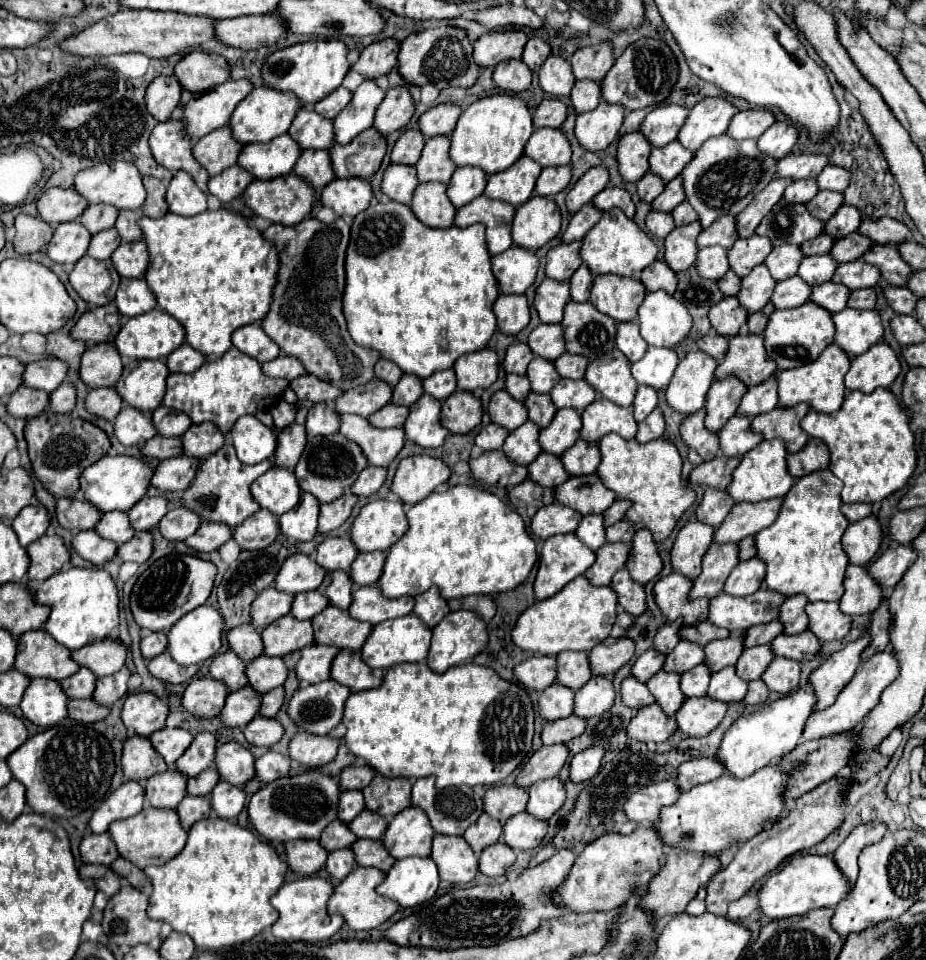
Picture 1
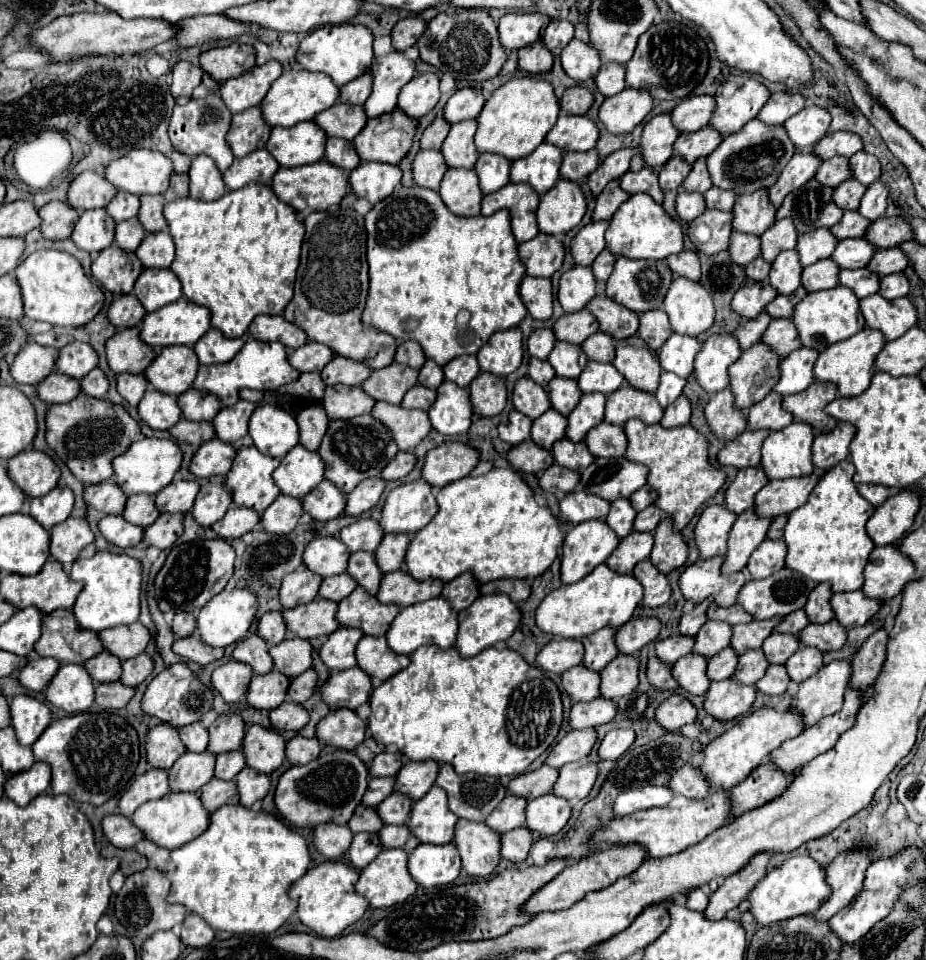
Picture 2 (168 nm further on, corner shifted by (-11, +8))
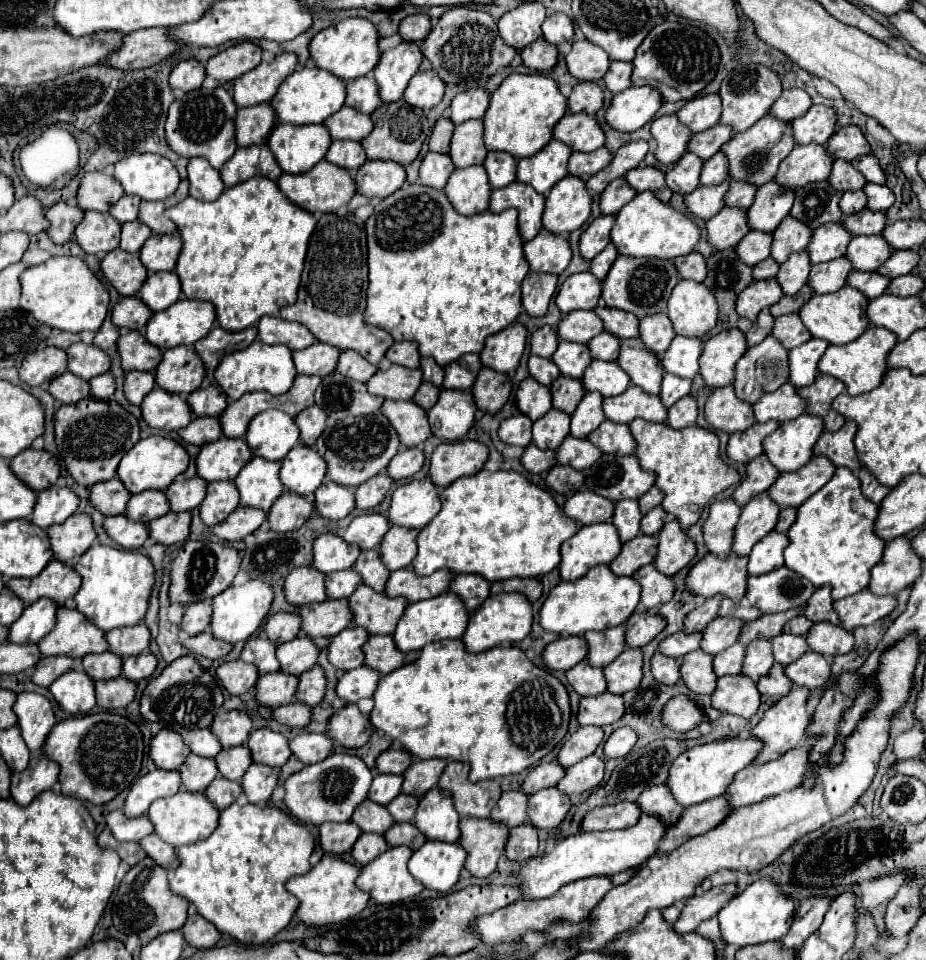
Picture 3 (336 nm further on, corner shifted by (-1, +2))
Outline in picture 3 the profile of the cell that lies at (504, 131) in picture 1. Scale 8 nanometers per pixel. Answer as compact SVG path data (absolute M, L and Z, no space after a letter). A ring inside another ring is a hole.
M512 73L502 81L502 85L490 97L490 107L484 115L484 143L490 151L506 151L506 153L514 155L516 159L532 157L544 145L548 145L548 141L552 139L554 125L564 117L566 111L568 111L566 97L560 93L558 83L552 77L548 77L544 73L532 73L532 75Z

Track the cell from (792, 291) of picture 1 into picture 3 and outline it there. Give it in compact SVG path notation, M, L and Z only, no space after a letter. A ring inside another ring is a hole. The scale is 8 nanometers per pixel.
M838 257L828 263L812 265L808 285L814 289L814 293L832 293L846 285L848 273L852 271L852 263L848 257Z

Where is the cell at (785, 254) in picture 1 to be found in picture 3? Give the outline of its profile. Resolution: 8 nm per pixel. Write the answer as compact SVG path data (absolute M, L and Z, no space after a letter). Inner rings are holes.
M842 221L820 225L818 229L814 229L812 241L808 245L810 261L824 263L824 261L842 257L850 239L852 239L852 235L848 233L848 229L844 229Z

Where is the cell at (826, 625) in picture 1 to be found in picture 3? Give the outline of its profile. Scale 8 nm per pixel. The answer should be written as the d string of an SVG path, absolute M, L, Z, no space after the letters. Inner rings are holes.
M866 589L862 593L836 601L834 609L842 619L842 627L850 631L860 625L876 623L878 619L890 615L896 605L898 601L894 595L874 595Z

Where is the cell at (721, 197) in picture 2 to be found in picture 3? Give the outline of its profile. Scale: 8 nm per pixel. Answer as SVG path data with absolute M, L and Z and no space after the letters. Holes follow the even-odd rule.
M732 181L730 191L726 193L726 205L728 207L744 207L752 205L752 197L756 195L756 185L748 185L748 181Z

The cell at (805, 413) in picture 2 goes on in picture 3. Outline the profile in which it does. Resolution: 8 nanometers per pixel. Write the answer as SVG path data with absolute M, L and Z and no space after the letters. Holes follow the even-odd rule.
M820 373L812 385L800 387L798 393L800 393L800 397L804 397L808 401L806 413L824 417L826 431L838 431L844 425L846 419L832 409L832 401L840 393L844 393L844 383L842 381L836 381L834 377L828 377L824 373Z

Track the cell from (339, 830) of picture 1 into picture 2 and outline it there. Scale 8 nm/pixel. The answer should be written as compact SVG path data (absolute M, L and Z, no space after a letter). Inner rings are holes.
M358 805L356 807L356 811L354 811L354 815L350 817L350 821L348 821L348 827L350 827L350 831L356 835L356 833L362 833L362 831L366 831L366 833L376 833L380 827L382 827L382 821L380 821L380 817L376 819L376 811L372 809L372 807L364 807L364 805Z

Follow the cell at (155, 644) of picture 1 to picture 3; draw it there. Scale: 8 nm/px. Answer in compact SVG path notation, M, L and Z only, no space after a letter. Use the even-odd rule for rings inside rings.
M198 601L198 603L192 603L192 605L186 607L186 613L184 613L180 627L188 635L198 635L198 633L208 629L210 621L212 621L212 605Z

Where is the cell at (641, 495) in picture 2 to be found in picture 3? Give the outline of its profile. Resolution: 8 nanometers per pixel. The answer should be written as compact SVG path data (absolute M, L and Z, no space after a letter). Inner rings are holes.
M652 487L648 493L644 493L640 497L640 511L648 513L650 509L654 509L656 505L660 505L660 501L664 499L664 493L658 487Z

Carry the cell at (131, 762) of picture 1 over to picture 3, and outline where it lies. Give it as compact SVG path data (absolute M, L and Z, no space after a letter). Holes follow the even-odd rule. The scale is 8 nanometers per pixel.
M162 729L150 741L150 757L154 759L158 769L178 769L188 755L190 749L176 731Z

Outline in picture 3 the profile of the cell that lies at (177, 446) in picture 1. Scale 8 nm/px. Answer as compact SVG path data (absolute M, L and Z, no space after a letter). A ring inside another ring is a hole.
M196 417L188 427L180 429L178 433L186 443L194 443L194 445L206 445L222 437L218 417Z

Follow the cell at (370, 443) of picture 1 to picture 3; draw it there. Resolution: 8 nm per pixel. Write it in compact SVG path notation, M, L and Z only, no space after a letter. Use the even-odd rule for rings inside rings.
M386 399L382 405L382 413L390 419L394 429L398 431L402 445L406 447L416 447L432 435L426 411L420 409L420 405L416 405L412 399L410 401Z

